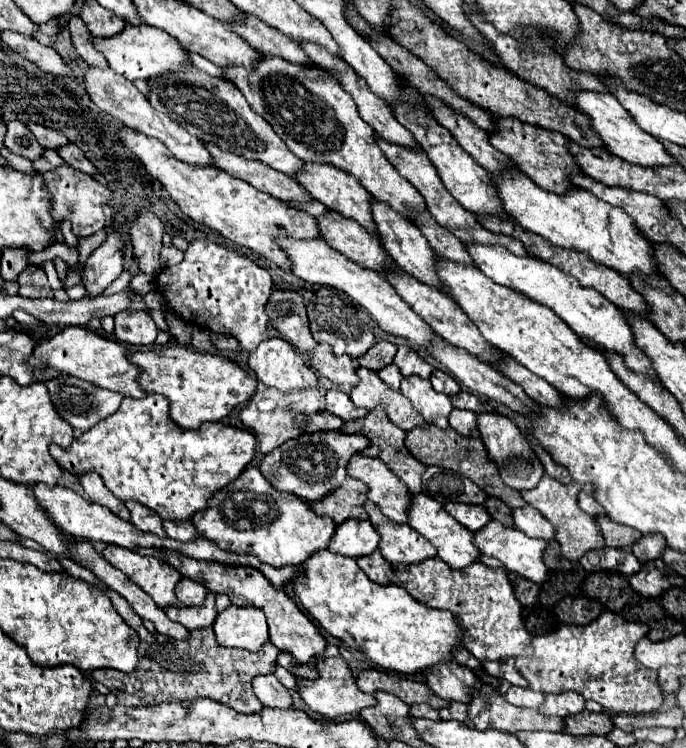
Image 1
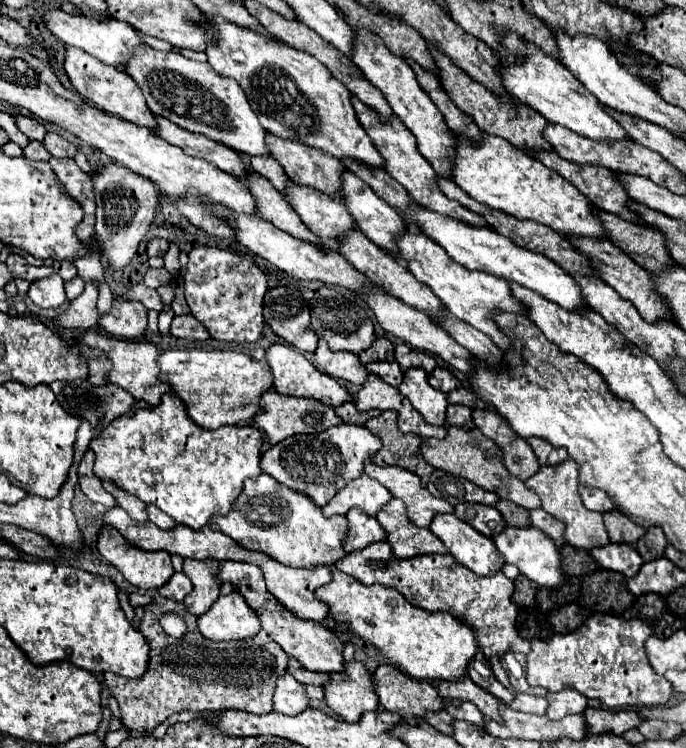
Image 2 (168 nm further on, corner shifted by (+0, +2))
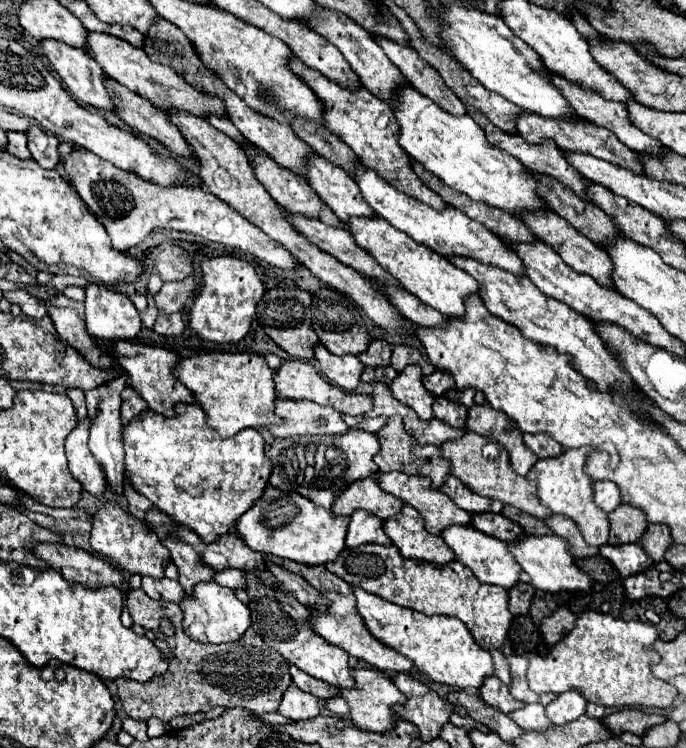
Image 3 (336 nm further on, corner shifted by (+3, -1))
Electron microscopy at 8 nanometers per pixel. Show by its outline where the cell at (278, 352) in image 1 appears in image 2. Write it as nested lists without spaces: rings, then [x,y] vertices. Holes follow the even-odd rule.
[[[274,343],[266,349],[266,359],[268,369],[272,373],[272,387],[282,393],[282,395],[298,395],[298,397],[312,397],[316,401],[322,401],[324,405],[330,407],[338,407],[346,401],[354,401],[348,391],[332,377],[328,377],[326,373],[320,373],[298,349],[292,349],[290,345],[282,345],[282,343]]]

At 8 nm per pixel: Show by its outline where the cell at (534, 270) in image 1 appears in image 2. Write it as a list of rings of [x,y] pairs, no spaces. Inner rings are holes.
[[[422,207],[404,215],[404,221],[408,225],[412,225],[416,221],[418,229],[424,235],[428,235],[432,241],[442,245],[454,261],[458,261],[460,265],[464,265],[470,271],[482,271],[482,273],[490,273],[490,275],[506,279],[506,281],[514,281],[522,287],[528,287],[528,289],[540,293],[544,299],[558,303],[566,311],[572,311],[572,313],[588,311],[588,305],[584,305],[584,297],[580,297],[580,285],[576,285],[576,281],[566,271],[562,271],[548,257],[528,251],[524,247],[518,247],[516,243],[512,243],[508,237],[496,233],[494,229],[470,227],[470,225],[464,225],[450,217],[440,217],[440,213],[434,213],[434,211],[422,209]]]

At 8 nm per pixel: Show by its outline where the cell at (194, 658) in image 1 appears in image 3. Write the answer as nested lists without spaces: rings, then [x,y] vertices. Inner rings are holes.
[[[131,590],[127,594],[127,608],[135,624],[143,626],[145,630],[153,630],[157,636],[163,636],[159,630],[161,618],[169,618],[175,628],[171,644],[175,650],[175,658],[169,660],[171,668],[165,676],[155,676],[149,682],[133,682],[123,678],[115,680],[117,694],[129,718],[149,720],[151,716],[157,716],[159,720],[169,722],[175,716],[207,712],[215,706],[241,706],[253,714],[275,712],[279,708],[283,692],[293,684],[289,662],[273,648],[269,648],[253,628],[249,628],[249,632],[245,632],[245,636],[233,644],[201,644],[191,640],[183,632],[183,614],[175,602],[153,600],[143,590]]]

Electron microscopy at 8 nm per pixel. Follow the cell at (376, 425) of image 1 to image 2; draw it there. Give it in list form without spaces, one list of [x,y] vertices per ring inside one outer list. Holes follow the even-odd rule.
[[[382,413],[364,423],[364,427],[376,433],[376,437],[380,437],[382,441],[382,449],[372,457],[372,461],[376,461],[378,465],[398,465],[426,481],[434,467],[428,465],[420,455],[422,439],[412,433],[400,433],[394,427],[394,421],[394,413]]]

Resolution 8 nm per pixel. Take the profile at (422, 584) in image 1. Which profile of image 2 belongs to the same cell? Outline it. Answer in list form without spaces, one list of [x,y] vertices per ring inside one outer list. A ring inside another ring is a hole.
[[[386,541],[372,543],[364,549],[348,553],[342,561],[336,563],[336,567],[356,577],[364,585],[378,583],[400,591],[414,607],[426,611],[448,611],[474,631],[478,647],[486,659],[510,651],[530,651],[530,641],[522,639],[516,629],[518,605],[512,601],[514,583],[500,571],[494,575],[478,577],[470,569],[456,563],[452,555],[420,555],[412,559],[396,559],[392,557],[392,549]]]

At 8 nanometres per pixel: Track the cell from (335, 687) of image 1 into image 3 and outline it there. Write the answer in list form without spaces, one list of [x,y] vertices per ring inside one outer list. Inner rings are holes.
[[[375,668],[353,670],[353,678],[357,684],[351,690],[341,690],[341,696],[349,702],[351,708],[351,722],[361,730],[389,732],[389,728],[393,728],[393,724],[397,722],[395,706],[405,706],[407,698],[395,688],[395,684],[383,672],[377,672]]]

